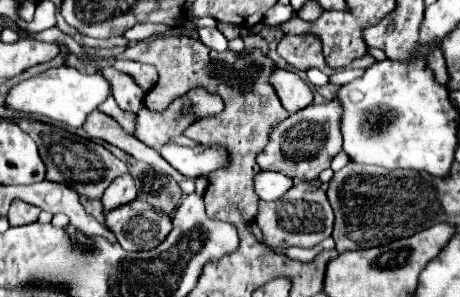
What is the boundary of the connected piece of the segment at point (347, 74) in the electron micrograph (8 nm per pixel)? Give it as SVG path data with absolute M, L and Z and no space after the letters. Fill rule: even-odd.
M344 68L344 70L336 72L336 74L332 74L332 76L330 76L330 82L344 86L344 84L360 78L362 74L364 74L364 70L360 70L360 68Z

